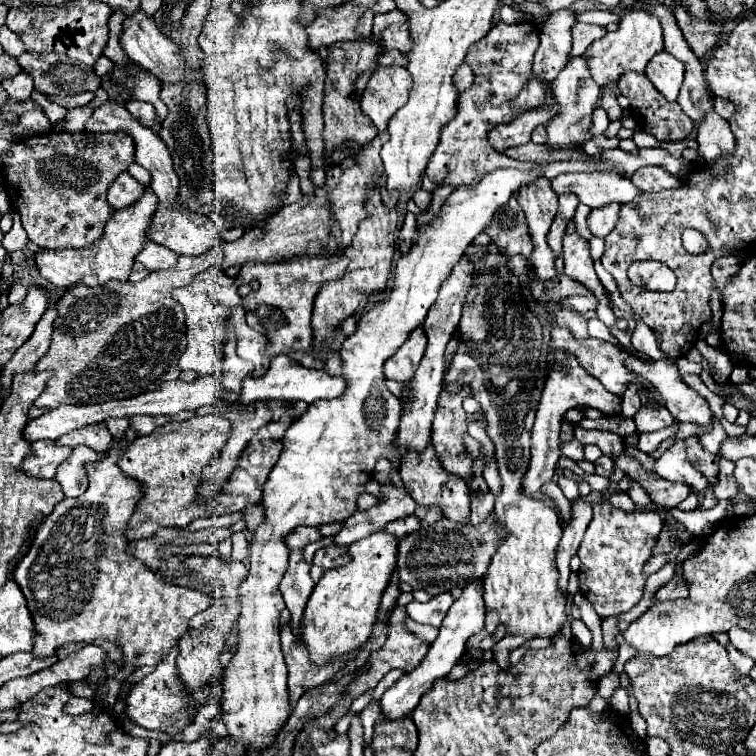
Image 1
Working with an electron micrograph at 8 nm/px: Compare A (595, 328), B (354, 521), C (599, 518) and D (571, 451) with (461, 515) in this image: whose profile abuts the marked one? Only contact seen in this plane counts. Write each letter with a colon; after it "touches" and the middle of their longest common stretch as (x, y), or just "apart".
A: apart
B: touches (411, 494)
C: apart
D: apart

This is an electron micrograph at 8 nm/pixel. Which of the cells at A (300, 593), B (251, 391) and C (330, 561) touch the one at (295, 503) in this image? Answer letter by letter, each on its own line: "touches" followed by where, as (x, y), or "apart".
A: touches (282, 579)
B: touches (334, 397)
C: apart

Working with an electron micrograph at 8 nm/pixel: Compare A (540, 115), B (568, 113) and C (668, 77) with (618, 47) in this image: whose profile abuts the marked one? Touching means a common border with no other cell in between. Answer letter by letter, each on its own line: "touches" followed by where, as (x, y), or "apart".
A: apart
B: touches (589, 73)
C: touches (650, 59)

